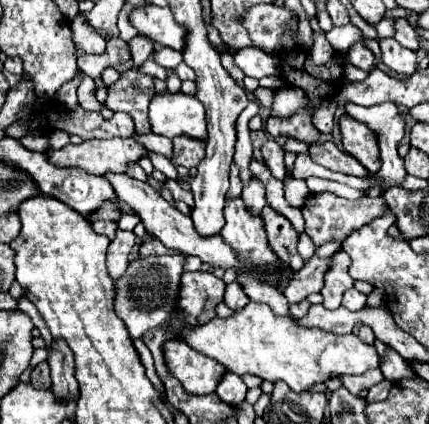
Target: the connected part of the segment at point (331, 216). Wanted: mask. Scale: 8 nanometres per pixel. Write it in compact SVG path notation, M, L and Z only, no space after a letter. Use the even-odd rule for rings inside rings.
M313 193L307 197L305 205L303 205L303 217L305 217L305 227L307 227L307 235L311 237L311 241L319 247L327 241L345 241L349 237L349 233L353 233L355 229L361 229L363 225L367 225L369 221L381 217L385 213L387 205L385 199L381 197L363 197L359 201L349 201L343 197L337 197L333 193Z

